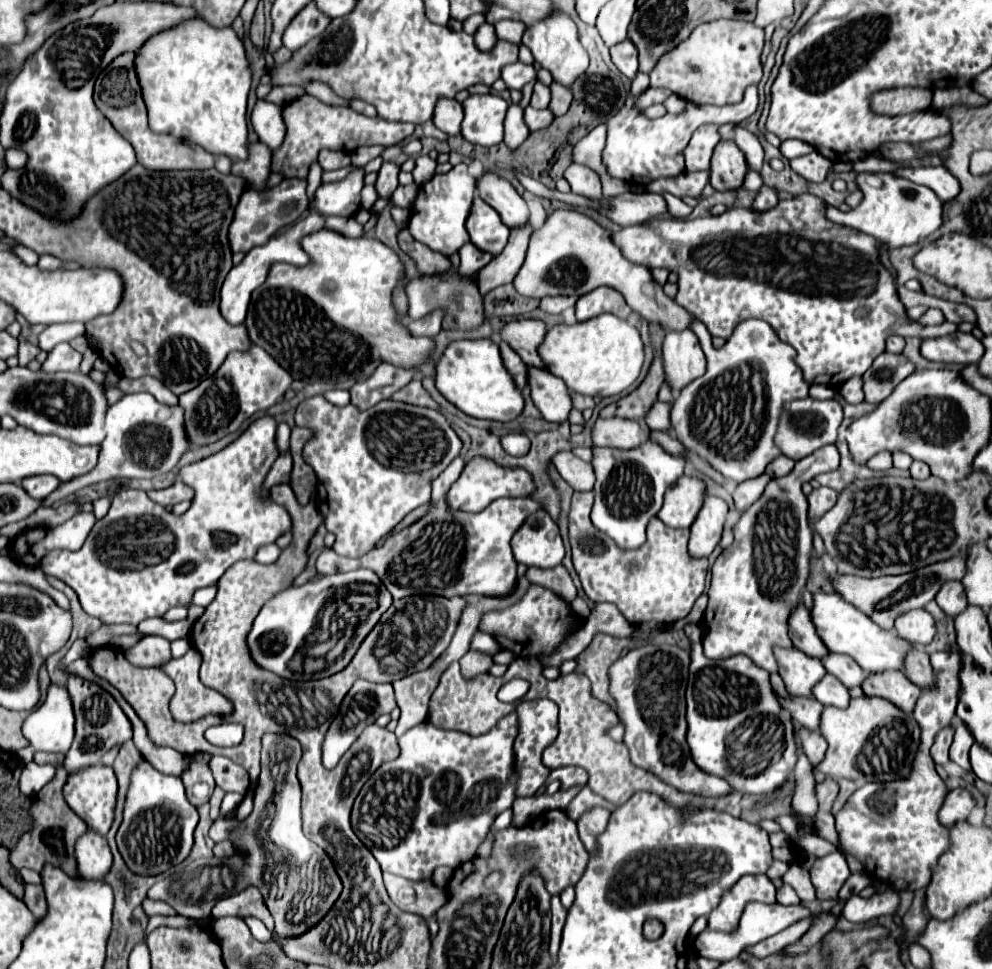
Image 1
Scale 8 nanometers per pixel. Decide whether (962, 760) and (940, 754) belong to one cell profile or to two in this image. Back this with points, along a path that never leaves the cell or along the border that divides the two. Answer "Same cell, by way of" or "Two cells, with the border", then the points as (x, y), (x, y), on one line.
Two cells, with the border (950, 726), (954, 732), (953, 743), (951, 744), (949, 750), (949, 756), (951, 757), (952, 761)

